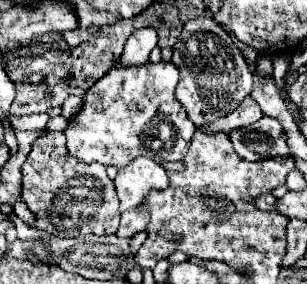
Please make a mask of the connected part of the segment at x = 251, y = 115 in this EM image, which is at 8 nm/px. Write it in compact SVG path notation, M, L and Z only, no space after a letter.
M247 95L247 97L243 99L243 103L241 103L233 113L229 113L227 117L223 117L223 119L219 119L219 121L215 121L215 123L205 125L203 131L205 131L205 133L219 133L219 131L231 133L233 129L247 127L247 125L259 121L261 117L263 117L263 113L261 113L257 101L255 101L251 95Z

